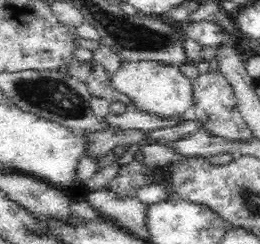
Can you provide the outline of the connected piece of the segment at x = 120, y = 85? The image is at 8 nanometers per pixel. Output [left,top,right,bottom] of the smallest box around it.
[110,59,194,116]

